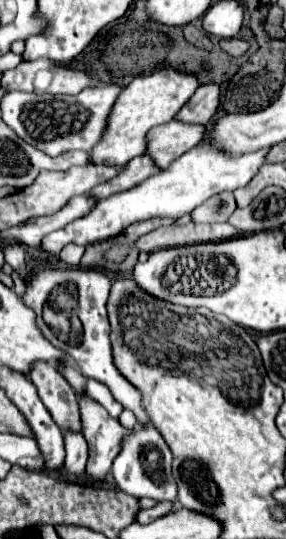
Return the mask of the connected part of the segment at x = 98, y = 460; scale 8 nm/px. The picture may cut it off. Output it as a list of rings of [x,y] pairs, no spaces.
[[[88,396],[78,398],[78,404],[82,414],[82,432],[90,448],[86,474],[96,482],[104,482],[102,476],[110,476],[114,456],[120,452],[122,440],[130,436],[132,428],[124,428]]]

